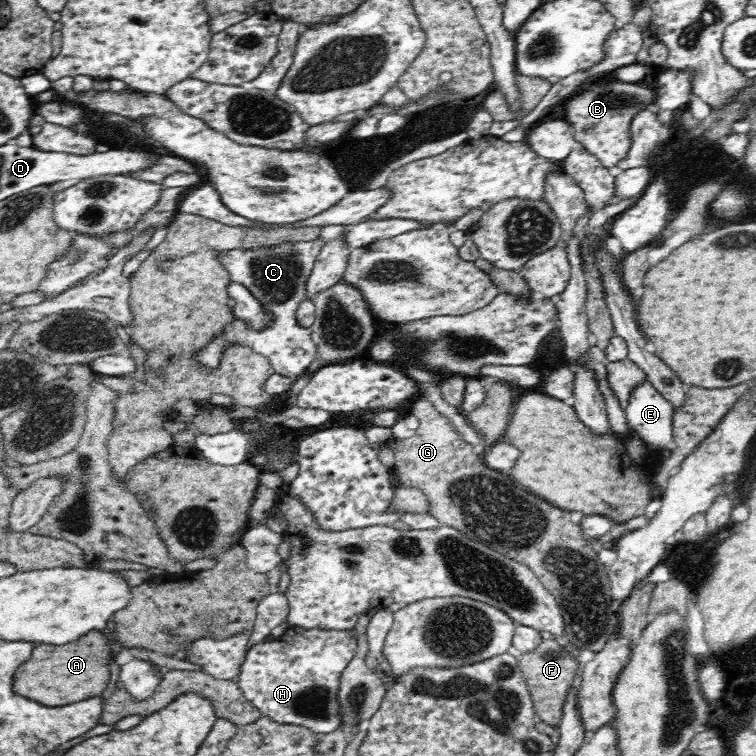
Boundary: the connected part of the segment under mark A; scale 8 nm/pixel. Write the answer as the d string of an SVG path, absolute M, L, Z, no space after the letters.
M96 630L62 646L36 645L30 659L16 668L14 693L48 707L105 695L110 680L109 643L106 634Z

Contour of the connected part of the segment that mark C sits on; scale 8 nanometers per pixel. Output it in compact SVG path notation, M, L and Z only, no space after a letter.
M320 238L310 242L282 242L278 246L264 246L242 250L226 250L218 254L220 263L224 265L231 280L248 288L252 295L270 312L272 320L262 330L250 330L243 320L234 318L228 322L224 332L214 336L204 348L194 352L194 359L202 367L213 369L219 365L220 359L230 345L242 345L265 356L276 373L291 378L293 382L306 372L317 353L315 342L312 342L311 330L299 325L296 318L299 304L305 300L306 284L313 270L313 264L322 248Z

